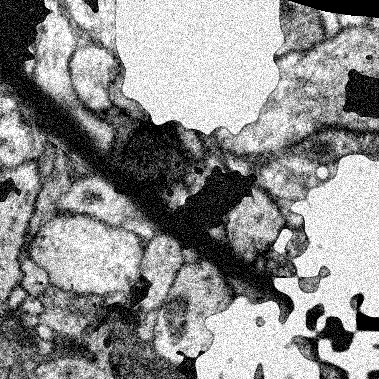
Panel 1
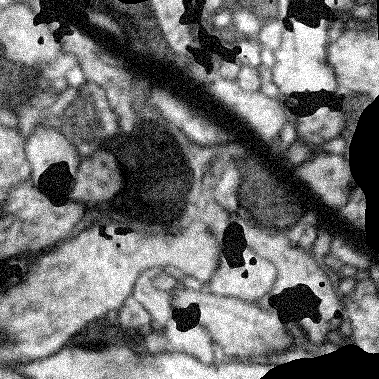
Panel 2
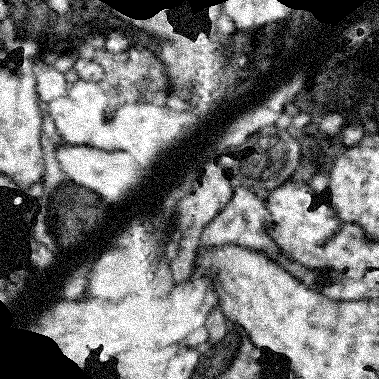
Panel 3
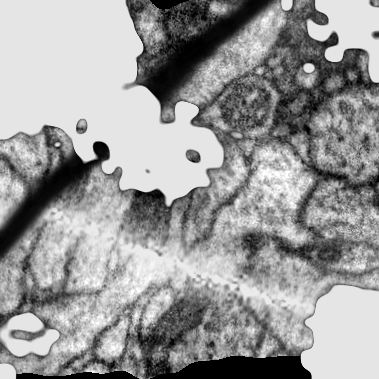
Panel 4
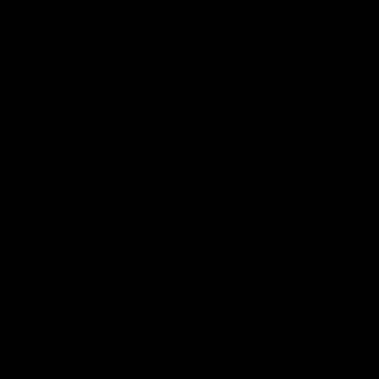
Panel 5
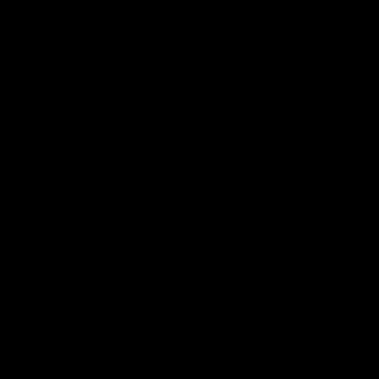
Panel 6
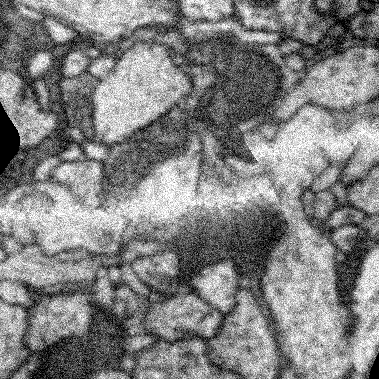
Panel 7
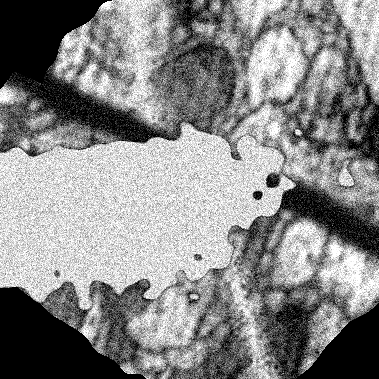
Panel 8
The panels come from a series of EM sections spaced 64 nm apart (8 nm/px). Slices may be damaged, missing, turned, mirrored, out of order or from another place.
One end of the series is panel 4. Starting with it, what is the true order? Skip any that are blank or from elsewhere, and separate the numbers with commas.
4, 3, 1, 2, 7, 8

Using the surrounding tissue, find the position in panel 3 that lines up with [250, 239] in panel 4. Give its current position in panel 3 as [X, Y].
[232, 256]

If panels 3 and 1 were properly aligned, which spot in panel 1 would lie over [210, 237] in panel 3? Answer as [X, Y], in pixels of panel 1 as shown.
[224, 153]

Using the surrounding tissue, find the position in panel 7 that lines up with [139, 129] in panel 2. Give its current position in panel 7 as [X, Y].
[195, 237]

